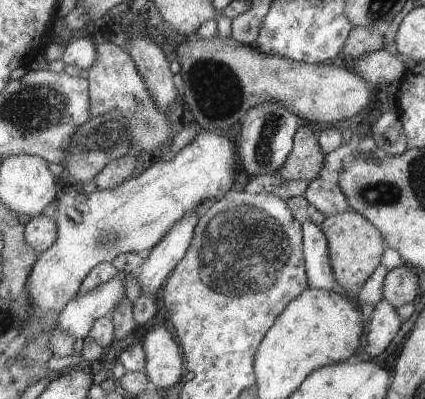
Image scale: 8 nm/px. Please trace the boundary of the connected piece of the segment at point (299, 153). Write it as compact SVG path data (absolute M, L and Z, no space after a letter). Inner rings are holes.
M303 123L296 132L295 146L292 155L285 166L277 175L284 179L306 180L310 183L318 179L325 168L325 151L320 143L320 138Z

